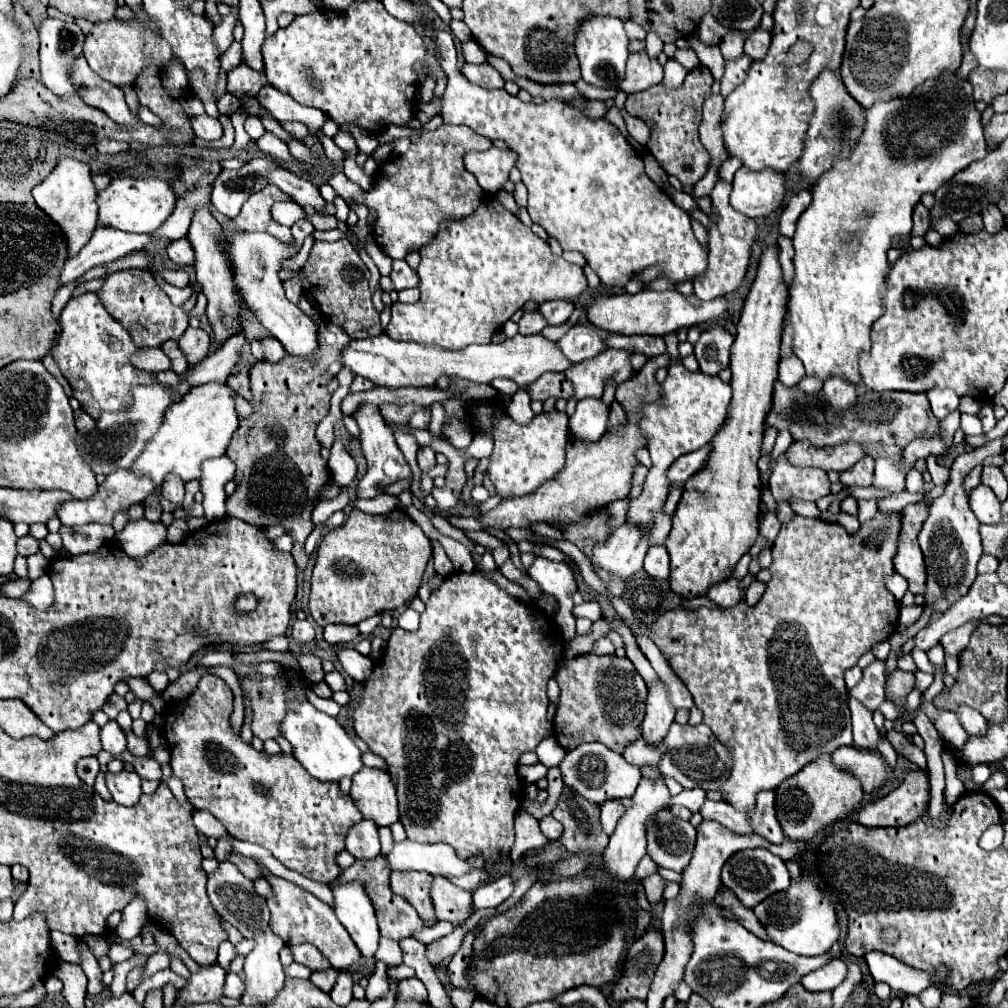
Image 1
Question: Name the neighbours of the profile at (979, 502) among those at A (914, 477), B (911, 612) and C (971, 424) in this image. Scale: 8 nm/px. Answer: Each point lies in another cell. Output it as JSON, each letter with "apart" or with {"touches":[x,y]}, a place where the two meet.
{"A":"apart","B":"apart","C":"apart"}

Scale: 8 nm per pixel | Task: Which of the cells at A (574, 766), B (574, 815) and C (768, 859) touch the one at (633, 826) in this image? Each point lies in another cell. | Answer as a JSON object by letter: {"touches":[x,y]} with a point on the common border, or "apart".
{"A":{"touches":[637,787]},"B":{"touches":[606,846]},"C":"apart"}

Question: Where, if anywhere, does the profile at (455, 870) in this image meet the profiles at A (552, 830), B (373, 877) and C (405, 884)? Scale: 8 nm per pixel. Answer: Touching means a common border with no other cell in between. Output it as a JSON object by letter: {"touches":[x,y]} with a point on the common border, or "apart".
{"A":"apart","B":{"touches":[387,864]},"C":{"touches":[413,870]}}

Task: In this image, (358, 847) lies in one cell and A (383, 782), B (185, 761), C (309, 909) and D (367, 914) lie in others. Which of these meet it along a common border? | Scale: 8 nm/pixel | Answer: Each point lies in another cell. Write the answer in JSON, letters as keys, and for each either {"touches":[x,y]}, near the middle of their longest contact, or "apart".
{"A":{"touches":[372,821]},"B":{"touches":[348,832]},"C":"apart","D":"apart"}

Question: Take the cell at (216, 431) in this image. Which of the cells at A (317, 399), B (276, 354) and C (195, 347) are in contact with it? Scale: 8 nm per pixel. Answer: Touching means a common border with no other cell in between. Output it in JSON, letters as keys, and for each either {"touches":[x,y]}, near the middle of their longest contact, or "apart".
{"A":{"touches":[231,437]},"B":"apart","C":"apart"}

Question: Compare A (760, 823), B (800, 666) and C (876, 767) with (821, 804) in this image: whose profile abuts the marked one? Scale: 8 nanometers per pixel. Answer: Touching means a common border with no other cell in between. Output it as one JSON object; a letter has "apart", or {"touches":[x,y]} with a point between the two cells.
{"A":{"touches":[776,815]},"B":{"touches":[802,768]},"C":{"touches":[847,772]}}

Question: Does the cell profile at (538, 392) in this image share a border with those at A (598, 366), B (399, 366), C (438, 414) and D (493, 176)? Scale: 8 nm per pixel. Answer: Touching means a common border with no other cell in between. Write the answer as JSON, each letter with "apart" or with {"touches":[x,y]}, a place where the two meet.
{"A":{"touches":[570,383]},"B":{"touches":[537,378]},"C":"apart","D":"apart"}

